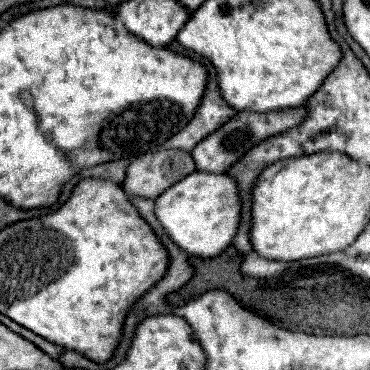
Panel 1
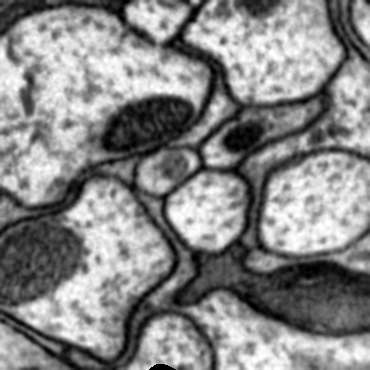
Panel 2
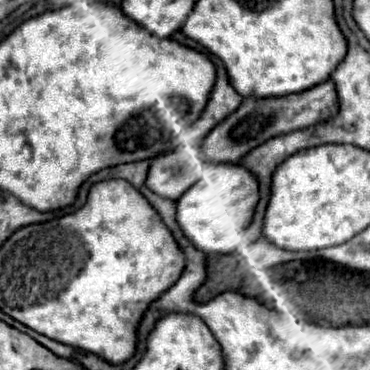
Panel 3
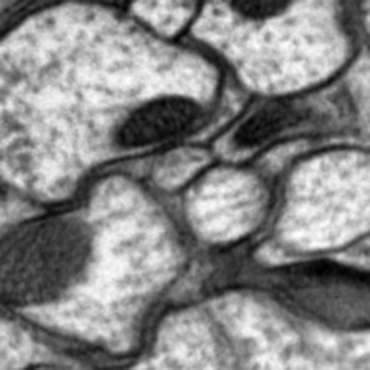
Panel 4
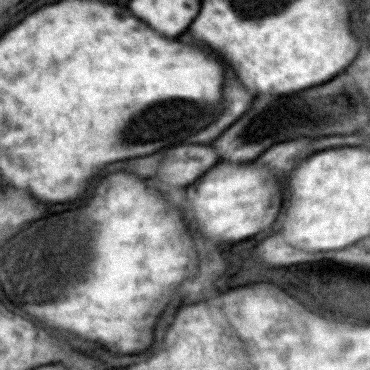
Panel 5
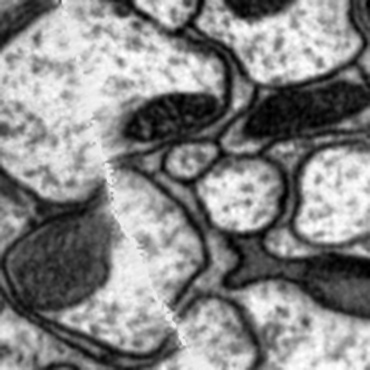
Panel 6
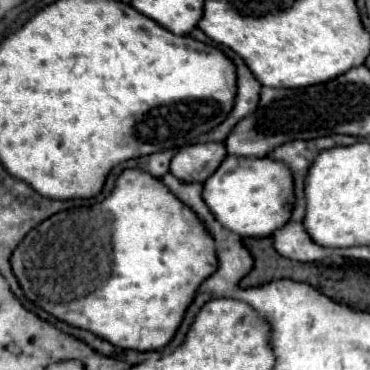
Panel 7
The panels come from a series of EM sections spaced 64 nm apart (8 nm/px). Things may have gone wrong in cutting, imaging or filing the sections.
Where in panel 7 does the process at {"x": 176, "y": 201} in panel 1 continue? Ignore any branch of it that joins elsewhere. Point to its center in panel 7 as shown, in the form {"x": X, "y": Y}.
{"x": 253, "y": 197}

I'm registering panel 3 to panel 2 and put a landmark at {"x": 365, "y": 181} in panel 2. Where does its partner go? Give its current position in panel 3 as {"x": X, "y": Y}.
{"x": 362, "y": 177}

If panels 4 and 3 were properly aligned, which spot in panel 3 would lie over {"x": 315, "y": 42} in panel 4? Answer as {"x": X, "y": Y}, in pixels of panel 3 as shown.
{"x": 312, "y": 38}

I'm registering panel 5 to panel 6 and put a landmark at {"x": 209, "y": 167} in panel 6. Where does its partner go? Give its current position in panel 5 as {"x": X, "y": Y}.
{"x": 210, "y": 170}

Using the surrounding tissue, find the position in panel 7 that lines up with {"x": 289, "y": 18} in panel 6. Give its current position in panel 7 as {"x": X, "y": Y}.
{"x": 290, "y": 21}

